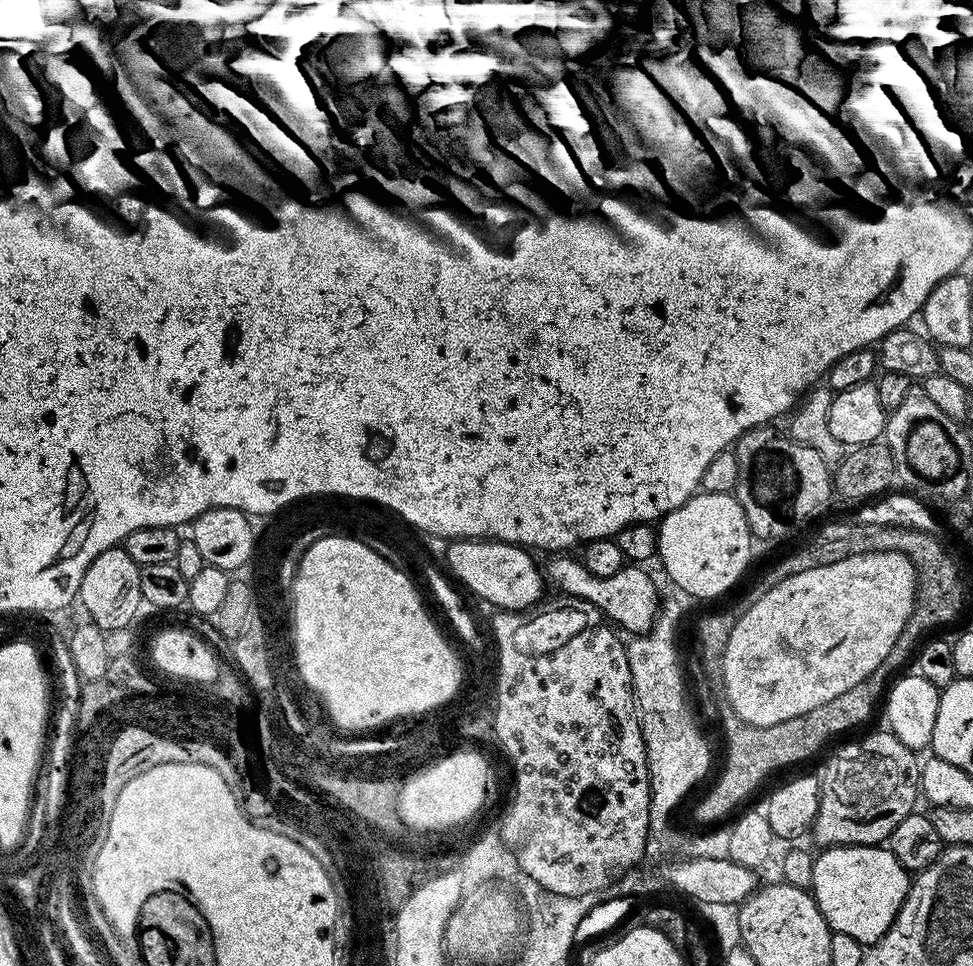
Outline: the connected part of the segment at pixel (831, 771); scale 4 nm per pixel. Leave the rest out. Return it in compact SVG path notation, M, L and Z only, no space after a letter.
M882 728L877 729L877 732L872 733L856 742L850 742L840 747L836 754L830 757L822 772L822 778L818 780L818 799L814 810L814 817L810 828L810 833L814 838L814 842L818 846L834 846L833 848L853 848L853 847L877 847L883 845L898 828L898 826L906 819L906 817L913 815L917 807L917 786L918 786L918 766L920 765L919 757L909 753L902 742L886 733Z

